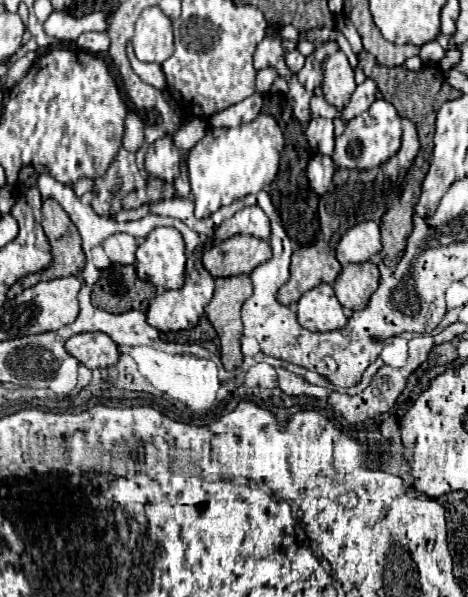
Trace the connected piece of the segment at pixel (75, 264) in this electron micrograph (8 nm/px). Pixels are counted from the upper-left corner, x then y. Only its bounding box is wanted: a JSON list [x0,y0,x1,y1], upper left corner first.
[20,198,86,288]

